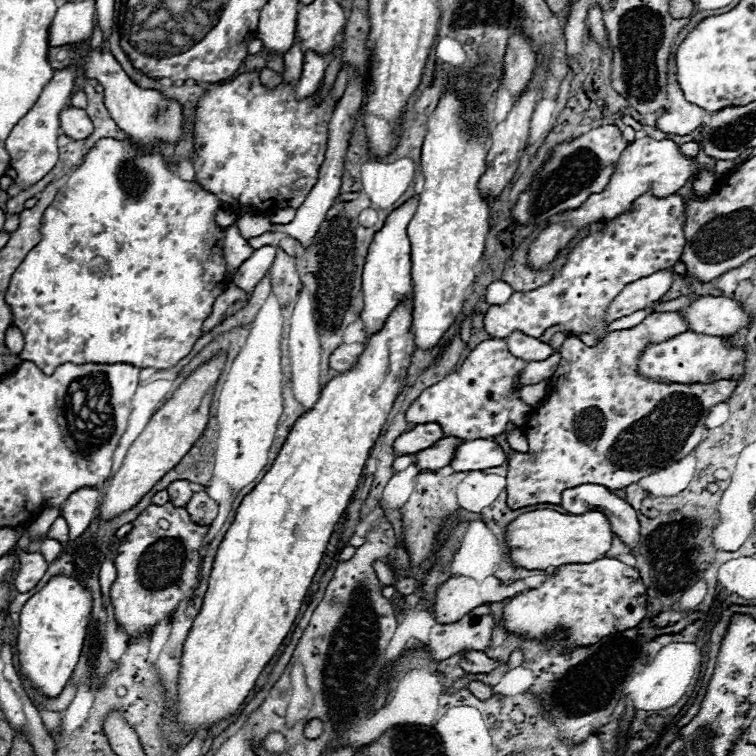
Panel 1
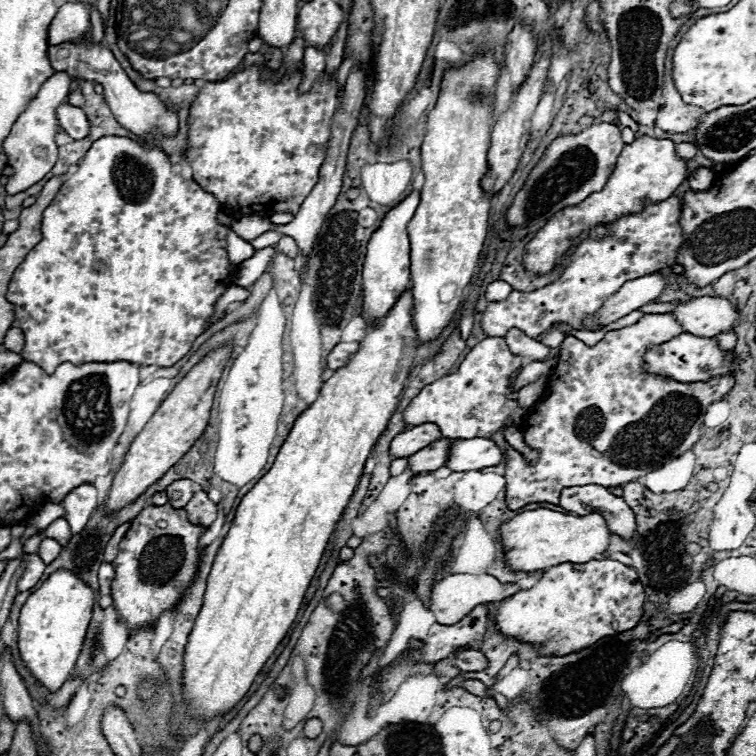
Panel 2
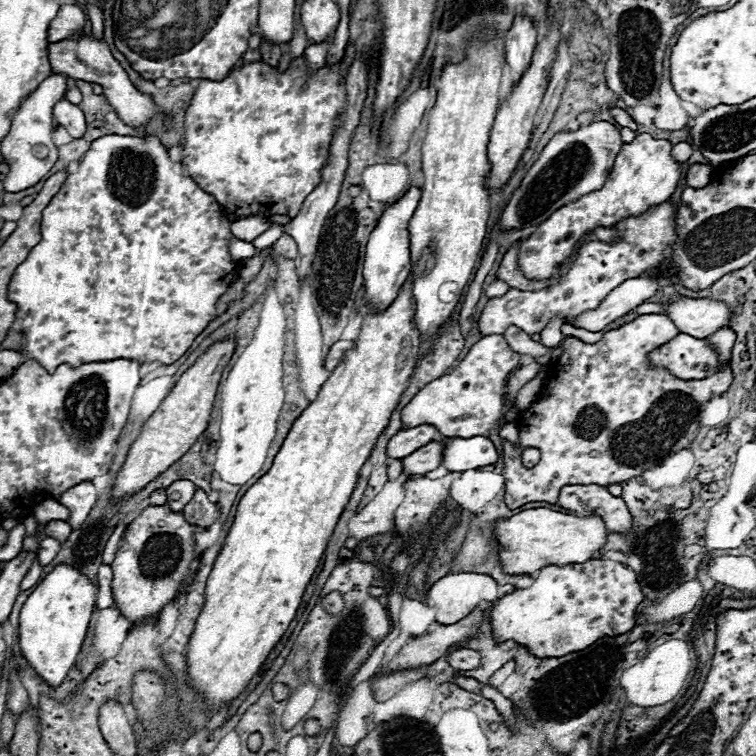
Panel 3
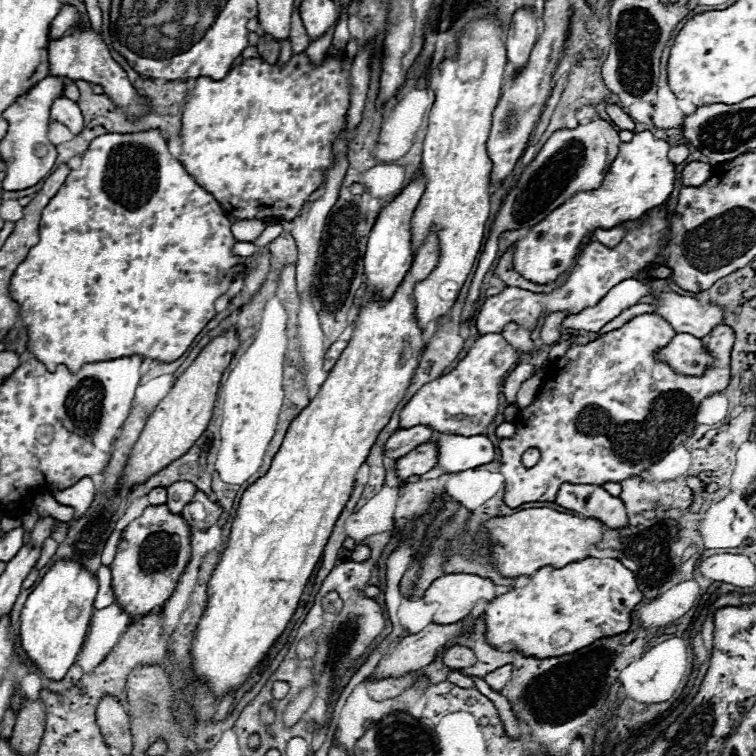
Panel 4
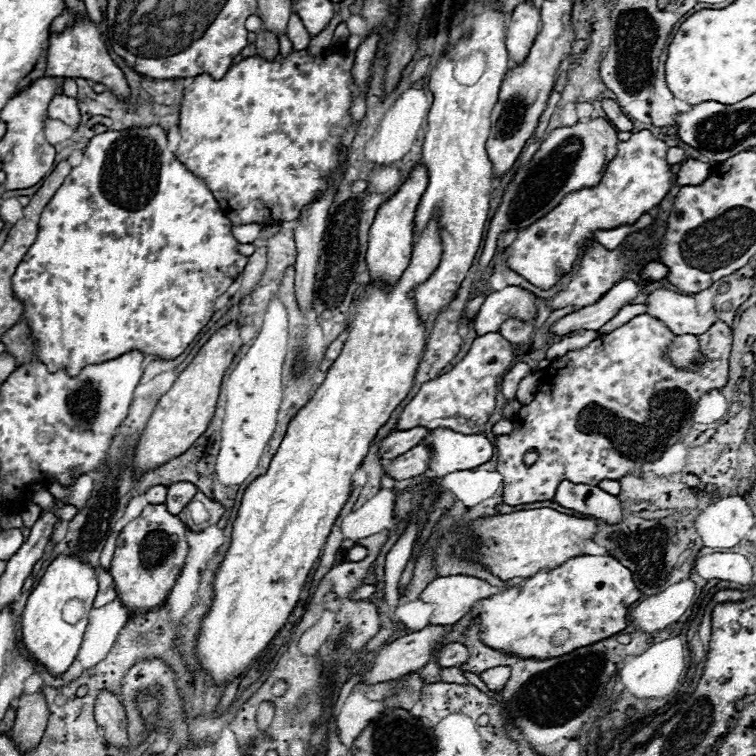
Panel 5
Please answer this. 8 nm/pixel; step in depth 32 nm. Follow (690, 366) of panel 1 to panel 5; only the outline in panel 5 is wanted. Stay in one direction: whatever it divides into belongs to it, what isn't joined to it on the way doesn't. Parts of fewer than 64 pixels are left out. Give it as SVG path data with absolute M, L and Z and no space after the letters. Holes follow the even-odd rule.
M682 334L674 338L674 344L668 352L670 360L674 360L674 364L682 366L682 368L690 368L694 362L700 360L700 352L698 352L698 340L692 334Z

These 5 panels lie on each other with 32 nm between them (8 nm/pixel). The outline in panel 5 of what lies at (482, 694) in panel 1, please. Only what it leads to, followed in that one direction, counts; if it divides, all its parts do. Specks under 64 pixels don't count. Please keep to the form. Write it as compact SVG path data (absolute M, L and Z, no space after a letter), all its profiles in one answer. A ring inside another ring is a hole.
M458 666L444 668L444 670L440 672L440 680L442 680L442 682L456 682L456 684L466 684L466 682L468 682L468 680L462 676L462 672L460 672Z

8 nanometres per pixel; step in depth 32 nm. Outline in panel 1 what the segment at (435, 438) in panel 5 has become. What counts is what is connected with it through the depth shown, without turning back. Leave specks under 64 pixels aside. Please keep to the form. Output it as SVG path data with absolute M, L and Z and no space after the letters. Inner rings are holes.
M476 438L458 444L450 466L454 468L454 472L470 472L470 470L496 468L502 466L504 462L506 462L506 454L494 440Z

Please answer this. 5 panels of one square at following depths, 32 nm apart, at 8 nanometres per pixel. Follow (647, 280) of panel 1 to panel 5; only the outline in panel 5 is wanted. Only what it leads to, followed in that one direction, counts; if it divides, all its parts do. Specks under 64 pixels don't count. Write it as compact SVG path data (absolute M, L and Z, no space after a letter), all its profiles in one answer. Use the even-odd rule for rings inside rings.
M622 280L616 286L612 286L596 304L556 320L550 332L554 332L556 336L566 336L578 330L600 330L610 318L618 314L622 306L632 304L632 300L642 294L642 290L644 290L644 284L634 280Z

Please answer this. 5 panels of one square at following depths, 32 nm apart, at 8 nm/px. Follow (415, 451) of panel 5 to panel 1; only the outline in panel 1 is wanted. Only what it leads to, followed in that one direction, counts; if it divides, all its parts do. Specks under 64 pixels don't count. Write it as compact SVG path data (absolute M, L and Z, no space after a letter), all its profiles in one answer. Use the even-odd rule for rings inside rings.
M452 436L438 440L434 446L414 454L414 466L418 470L432 470L432 472L438 470L438 468L448 466L452 462L454 450L460 442L462 442L460 438L452 438Z

